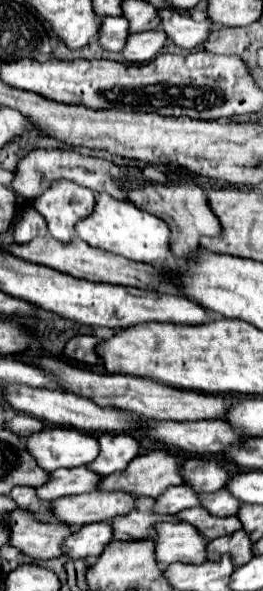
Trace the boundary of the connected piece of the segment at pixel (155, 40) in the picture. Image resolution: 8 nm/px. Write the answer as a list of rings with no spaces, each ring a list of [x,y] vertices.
[[[145,31],[145,33],[133,33],[127,39],[127,45],[123,47],[123,57],[131,63],[143,63],[157,57],[161,47],[167,45],[167,33],[157,31]]]

